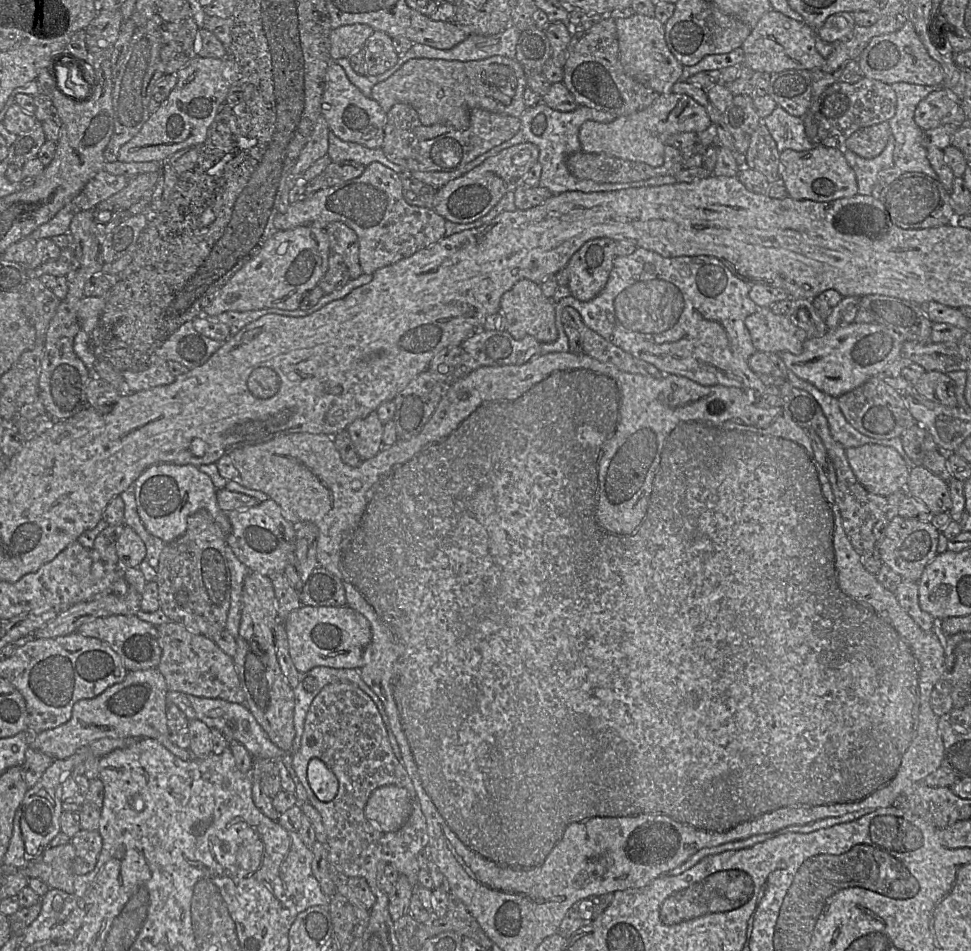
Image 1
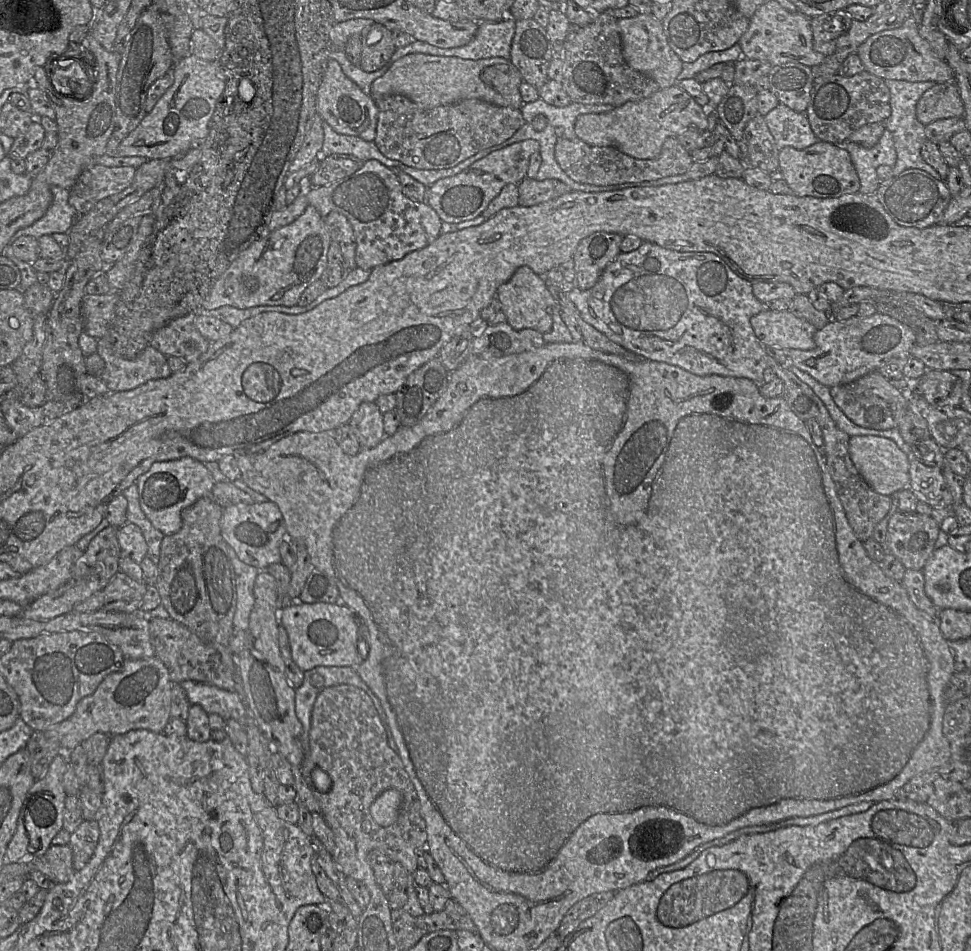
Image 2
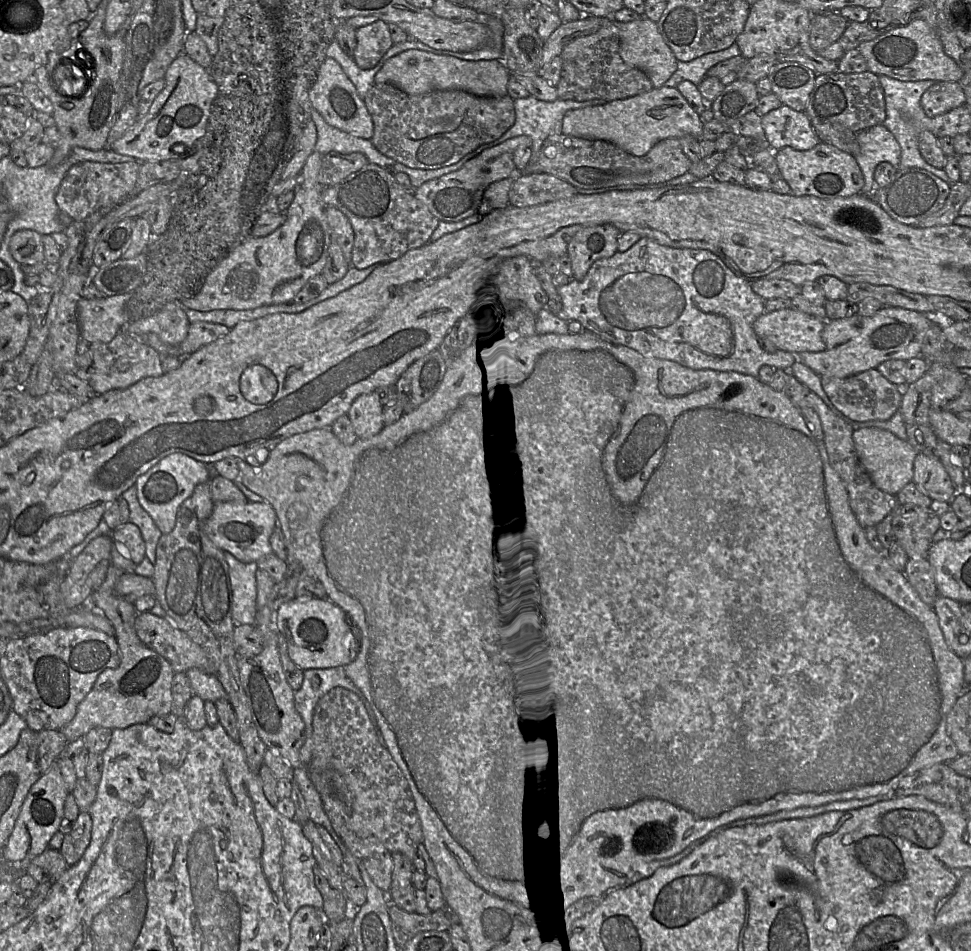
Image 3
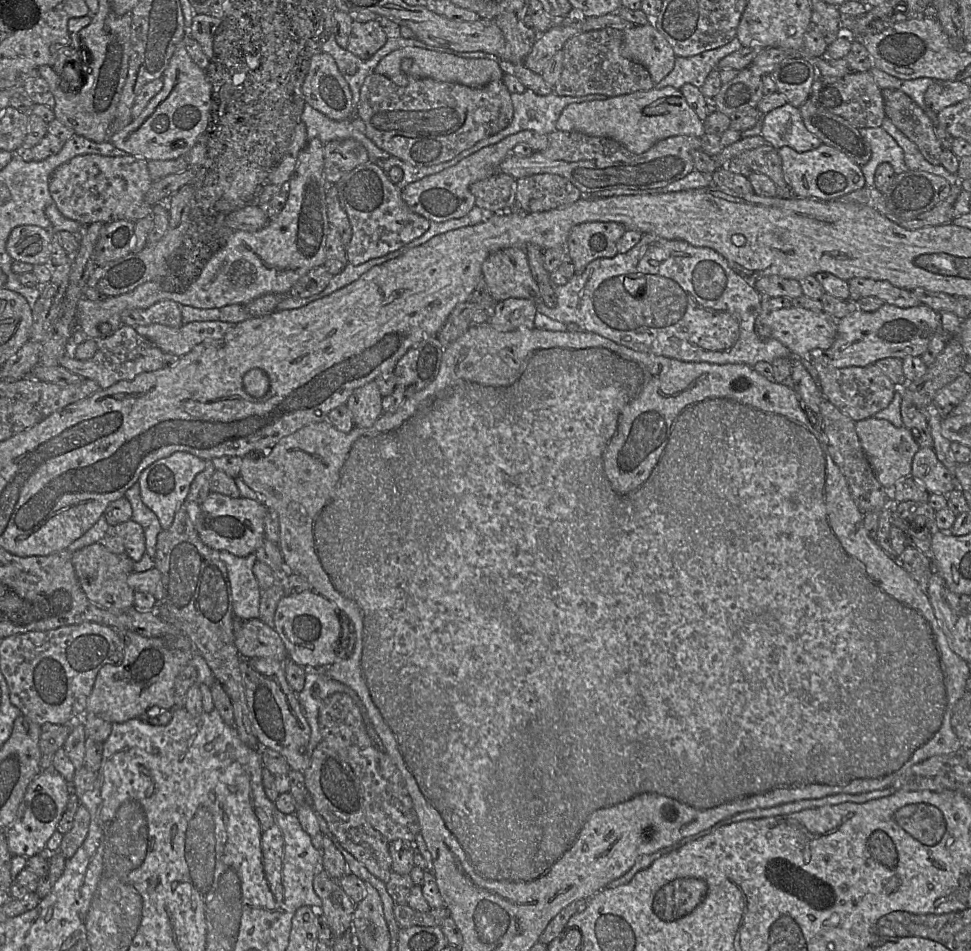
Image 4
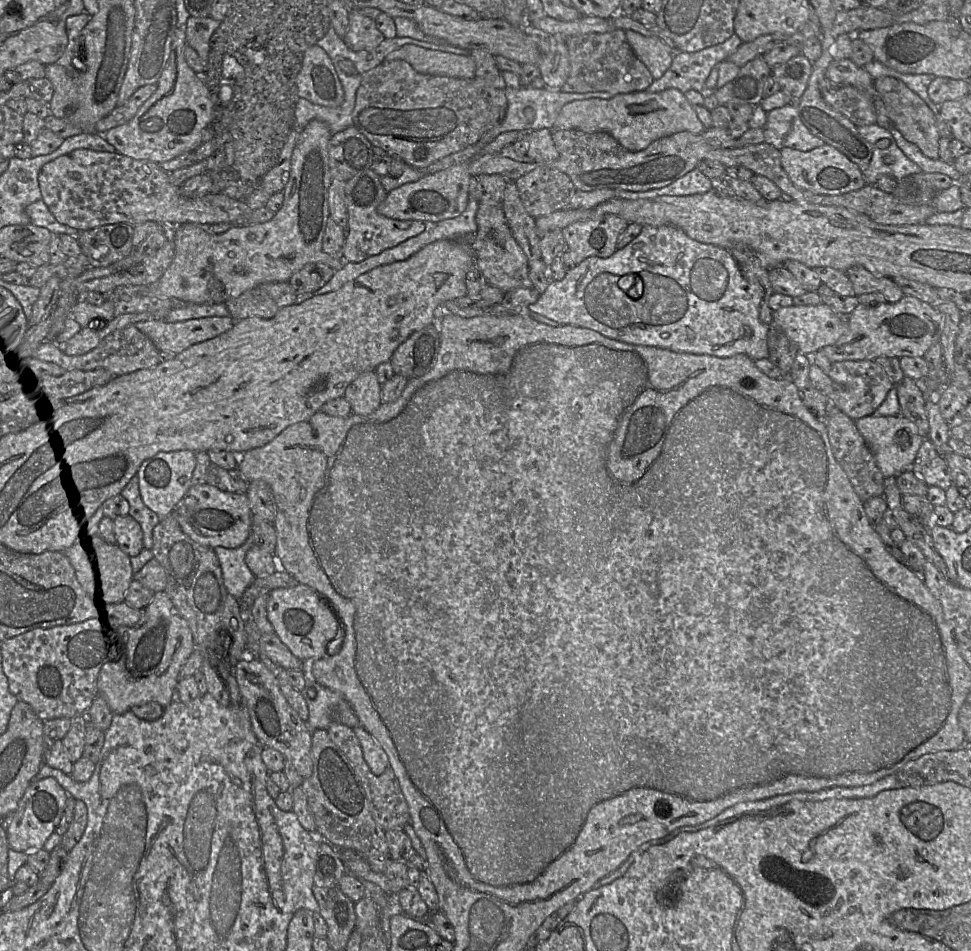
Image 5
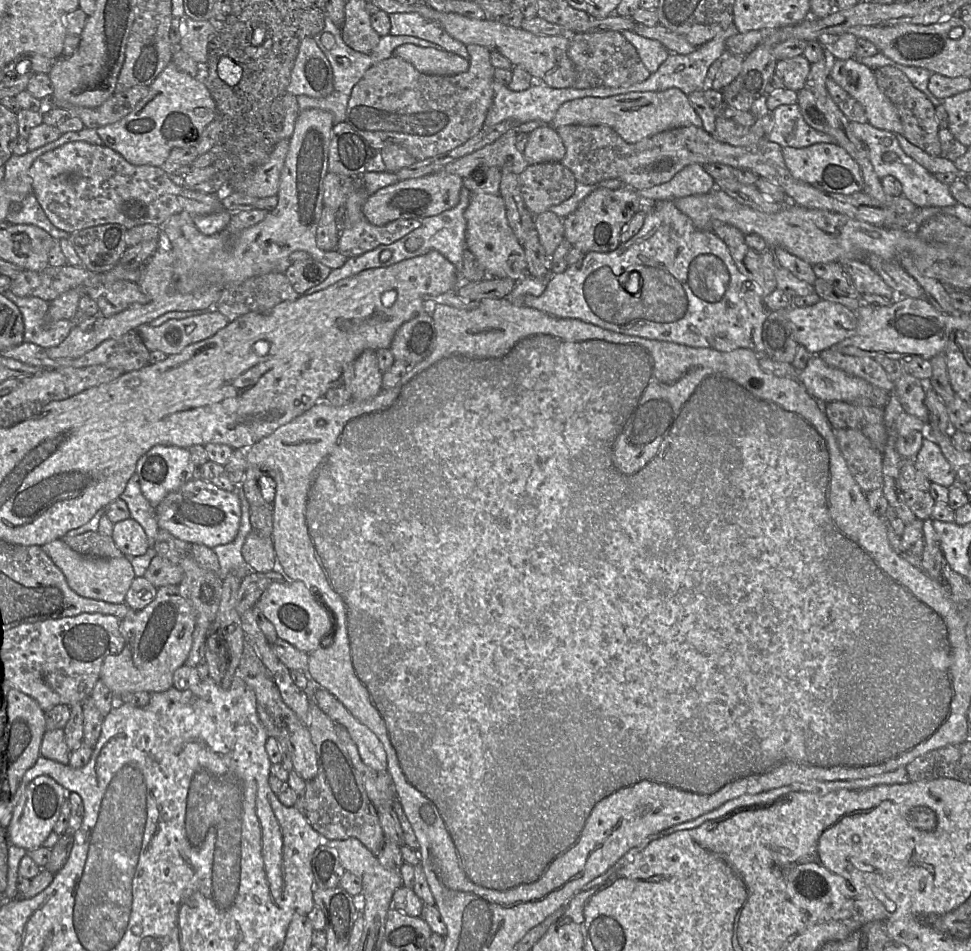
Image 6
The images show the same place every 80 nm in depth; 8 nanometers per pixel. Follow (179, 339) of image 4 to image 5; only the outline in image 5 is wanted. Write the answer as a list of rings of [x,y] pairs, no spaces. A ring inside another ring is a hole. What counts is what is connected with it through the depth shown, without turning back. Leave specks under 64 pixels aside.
[[[214,316],[177,322],[151,319],[138,322],[135,327],[145,334],[159,351],[179,354],[194,344],[229,331],[234,323],[230,316]]]

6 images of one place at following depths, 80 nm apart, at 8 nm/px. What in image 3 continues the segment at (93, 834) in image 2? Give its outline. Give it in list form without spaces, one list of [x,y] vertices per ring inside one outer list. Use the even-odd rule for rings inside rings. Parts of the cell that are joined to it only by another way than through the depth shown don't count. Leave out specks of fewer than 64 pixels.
[[[80,811],[72,830],[64,835],[60,852],[67,862],[72,866],[79,862],[87,849],[92,832],[92,818],[88,812]]]

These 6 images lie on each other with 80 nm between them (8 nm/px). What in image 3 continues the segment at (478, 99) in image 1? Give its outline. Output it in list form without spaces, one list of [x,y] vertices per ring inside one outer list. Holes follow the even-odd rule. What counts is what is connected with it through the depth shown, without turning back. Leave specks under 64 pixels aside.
[[[410,49],[388,59],[374,77],[374,83],[389,83],[408,95],[423,95],[438,90],[462,90],[480,97],[502,97],[508,95],[507,85],[512,73],[501,60],[468,61],[453,56],[434,54]]]

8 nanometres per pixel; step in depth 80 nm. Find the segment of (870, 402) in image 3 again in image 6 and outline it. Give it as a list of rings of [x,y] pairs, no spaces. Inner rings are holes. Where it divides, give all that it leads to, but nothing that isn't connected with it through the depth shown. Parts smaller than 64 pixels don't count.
[[[831,348],[817,354],[827,365],[840,369],[845,373],[860,377],[874,386],[891,392],[892,382],[884,368],[872,357],[842,354]]]

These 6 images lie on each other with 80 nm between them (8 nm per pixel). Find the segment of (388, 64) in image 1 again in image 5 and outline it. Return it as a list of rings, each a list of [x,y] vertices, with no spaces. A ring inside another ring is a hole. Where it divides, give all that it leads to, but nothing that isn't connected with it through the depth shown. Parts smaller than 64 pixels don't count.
[[[350,9],[348,30],[343,37],[345,45],[352,51],[371,51],[385,39],[375,20],[364,16],[360,9]]]

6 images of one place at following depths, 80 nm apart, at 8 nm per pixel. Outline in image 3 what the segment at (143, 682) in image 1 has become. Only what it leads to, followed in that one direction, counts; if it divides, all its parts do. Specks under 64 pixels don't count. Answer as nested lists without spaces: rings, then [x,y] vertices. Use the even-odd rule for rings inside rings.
[[[111,564],[104,582],[90,597],[91,604],[114,626],[120,649],[120,665],[116,669],[107,668],[98,675],[90,692],[79,703],[74,718],[59,729],[67,742],[83,737],[96,727],[124,729],[133,724],[148,724],[152,717],[164,717],[171,713],[175,672],[163,656],[146,646],[138,637],[135,631],[135,605],[115,591],[116,583],[123,573]]]

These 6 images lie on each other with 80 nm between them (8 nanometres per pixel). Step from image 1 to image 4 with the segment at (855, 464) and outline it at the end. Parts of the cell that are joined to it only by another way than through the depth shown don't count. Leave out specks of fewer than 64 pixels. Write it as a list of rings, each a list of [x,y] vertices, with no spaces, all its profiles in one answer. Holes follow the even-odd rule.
[[[872,416],[856,421],[855,430],[874,475],[882,486],[892,489],[897,480],[911,475],[913,457],[920,447],[908,429]]]

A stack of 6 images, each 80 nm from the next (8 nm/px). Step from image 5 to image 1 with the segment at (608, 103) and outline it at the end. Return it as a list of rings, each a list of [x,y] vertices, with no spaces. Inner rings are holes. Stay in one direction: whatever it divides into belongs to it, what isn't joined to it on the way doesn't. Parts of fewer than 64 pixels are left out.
[[[670,92],[660,94],[649,107],[628,116],[616,117],[612,122],[584,122],[579,130],[579,140],[584,152],[606,154],[658,167],[664,163],[664,147],[670,135],[681,132],[698,134],[711,124],[704,106],[687,94]]]

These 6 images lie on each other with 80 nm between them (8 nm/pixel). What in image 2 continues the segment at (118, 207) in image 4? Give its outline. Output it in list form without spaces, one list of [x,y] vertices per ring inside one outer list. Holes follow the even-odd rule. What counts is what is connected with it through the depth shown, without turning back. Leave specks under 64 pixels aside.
[[[92,164],[84,169],[69,189],[68,202],[75,209],[76,218],[89,212],[100,200],[126,189],[132,183],[135,172],[132,166],[106,167]]]

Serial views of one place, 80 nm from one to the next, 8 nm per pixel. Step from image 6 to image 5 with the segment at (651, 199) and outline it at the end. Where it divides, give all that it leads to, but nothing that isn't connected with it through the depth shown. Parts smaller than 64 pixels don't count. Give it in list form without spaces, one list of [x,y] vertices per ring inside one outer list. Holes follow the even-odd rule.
[[[698,167],[676,179],[668,186],[648,191],[616,190],[619,199],[653,199],[659,196],[685,196],[708,192],[713,188],[712,179],[703,174]]]

